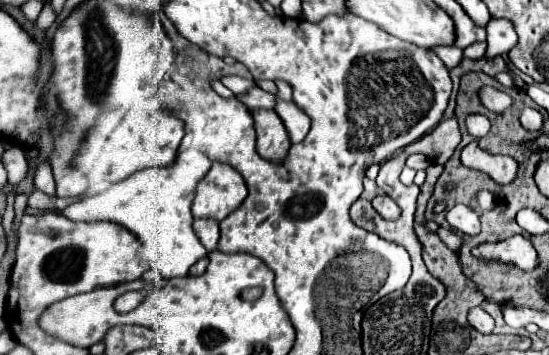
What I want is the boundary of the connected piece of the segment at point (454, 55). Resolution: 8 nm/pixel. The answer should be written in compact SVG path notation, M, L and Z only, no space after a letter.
M437 46L435 54L445 62L445 66L449 70L453 70L455 66L459 66L459 62L463 60L463 50L457 46Z

